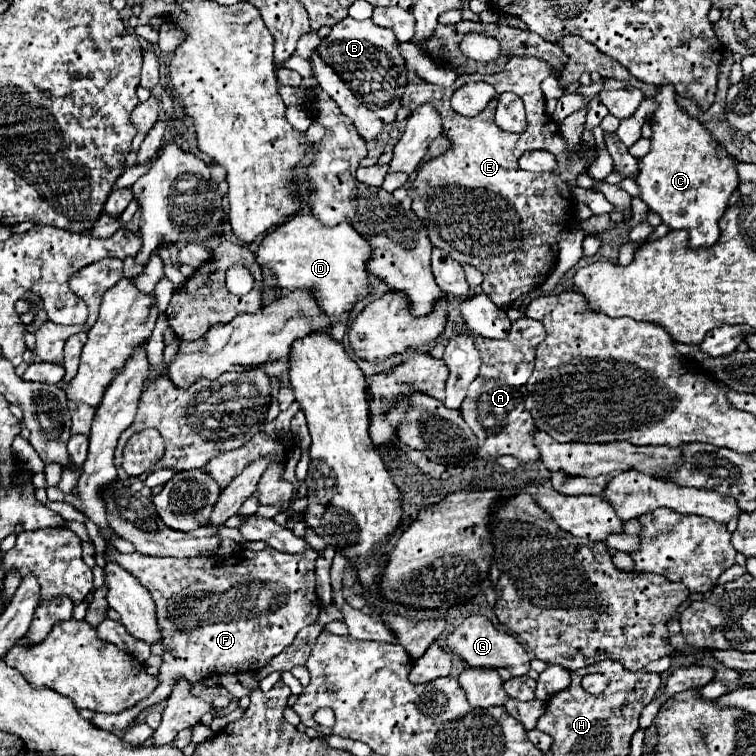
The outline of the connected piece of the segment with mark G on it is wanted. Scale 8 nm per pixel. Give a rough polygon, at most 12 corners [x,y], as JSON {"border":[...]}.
{"border":[[483,615],[467,617],[447,645],[471,667],[521,677],[529,655]]}

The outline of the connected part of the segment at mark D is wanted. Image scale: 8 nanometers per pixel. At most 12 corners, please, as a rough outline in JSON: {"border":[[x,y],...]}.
{"border":[[297,213],[255,253],[283,291],[313,291],[341,341],[369,293],[369,243]]}

